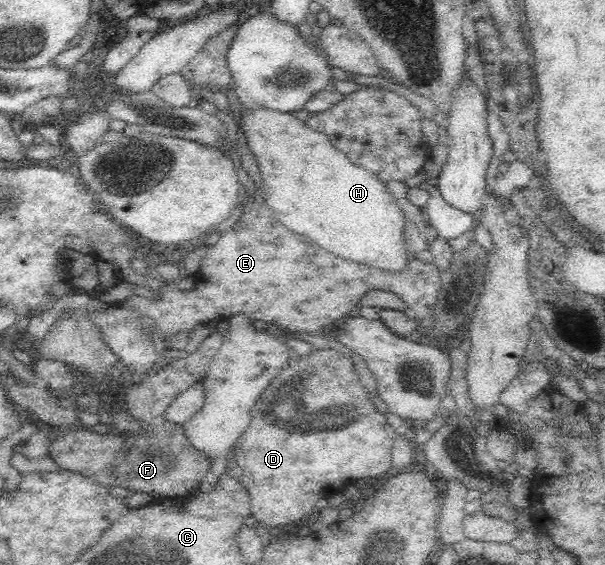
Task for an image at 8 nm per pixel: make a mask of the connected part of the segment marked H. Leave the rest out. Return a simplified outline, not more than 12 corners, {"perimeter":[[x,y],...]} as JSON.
{"perimeter":[[289,113],[239,123],[280,224],[407,269],[385,183]]}

